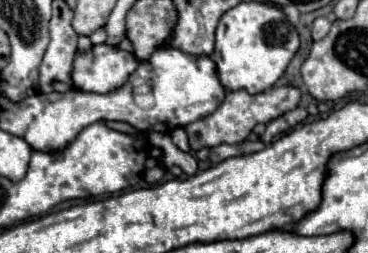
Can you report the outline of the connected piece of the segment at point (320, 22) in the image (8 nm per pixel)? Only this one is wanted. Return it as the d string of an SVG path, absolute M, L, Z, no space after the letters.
M316 18L312 24L312 40L322 40L328 34L330 26L332 22L328 18Z

